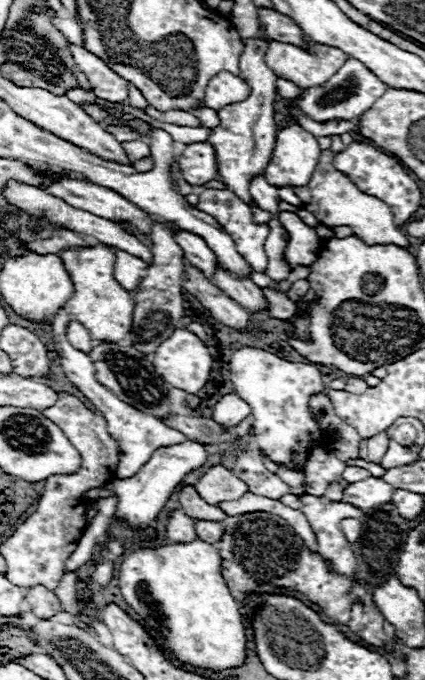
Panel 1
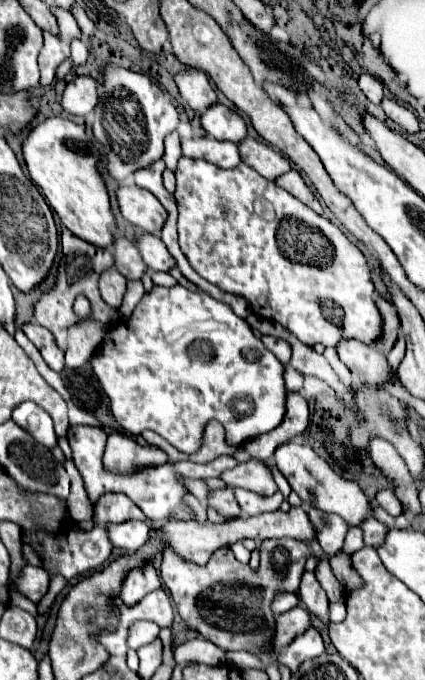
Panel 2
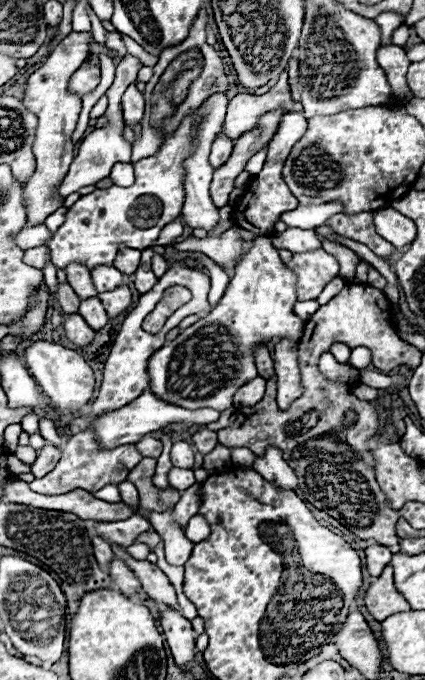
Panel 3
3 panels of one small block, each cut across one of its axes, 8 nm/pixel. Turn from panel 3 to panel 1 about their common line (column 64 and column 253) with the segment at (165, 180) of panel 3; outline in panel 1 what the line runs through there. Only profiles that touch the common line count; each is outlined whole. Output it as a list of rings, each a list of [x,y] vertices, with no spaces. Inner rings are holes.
[[[204,190],[200,194],[200,202],[196,208],[202,208],[202,212],[208,212],[210,216],[214,216],[214,220],[218,220],[218,224],[222,224],[222,228],[226,228],[226,232],[232,232],[232,240],[238,248],[238,252],[242,256],[246,256],[246,262],[252,264],[252,268],[256,272],[266,272],[268,258],[264,252],[264,242],[270,234],[270,226],[268,224],[256,224],[254,216],[252,216],[252,208],[246,202],[242,202],[230,190]]]

